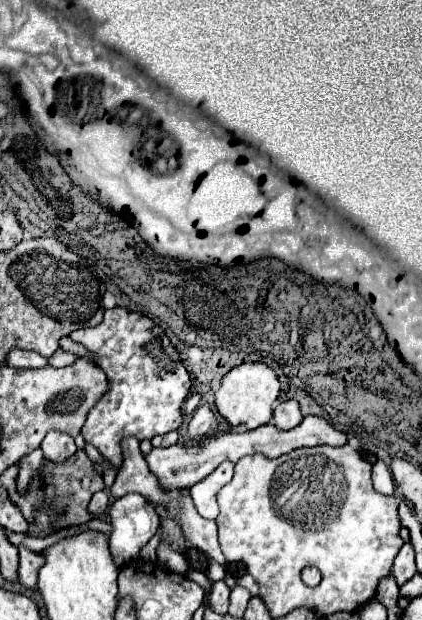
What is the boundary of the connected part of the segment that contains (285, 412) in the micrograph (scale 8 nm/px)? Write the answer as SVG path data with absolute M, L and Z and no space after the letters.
M295 399L281 401L273 411L273 423L275 423L275 427L279 427L283 431L297 427L301 421L303 421L303 415L301 415L299 403Z

